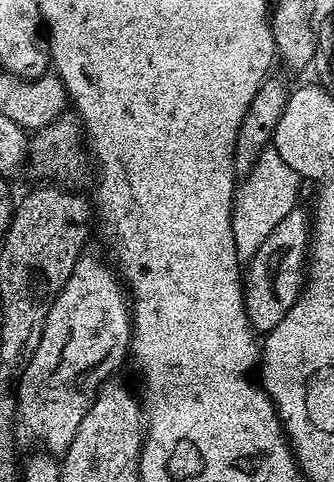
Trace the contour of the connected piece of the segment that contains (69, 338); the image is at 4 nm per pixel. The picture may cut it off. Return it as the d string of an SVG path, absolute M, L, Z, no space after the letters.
M90 252L83 253L78 259L72 274L69 276L67 283L60 288L60 292L53 298L50 305L50 311L44 320L43 336L40 338L40 344L36 347L35 355L31 358L27 370L24 372L19 382L18 388L18 410L17 425L31 438L34 442L39 442L43 451L49 452L54 456L65 455L67 448L72 444L72 436L76 436L76 432L80 429L80 420L84 420L84 416L88 416L88 408L92 408L92 404L98 398L103 387L113 379L113 374L122 366L122 361L127 361L130 354L130 340L132 337L132 306L128 301L127 291L124 289L123 283L120 281L119 275L116 273L113 265L105 266L98 258L93 258Z

